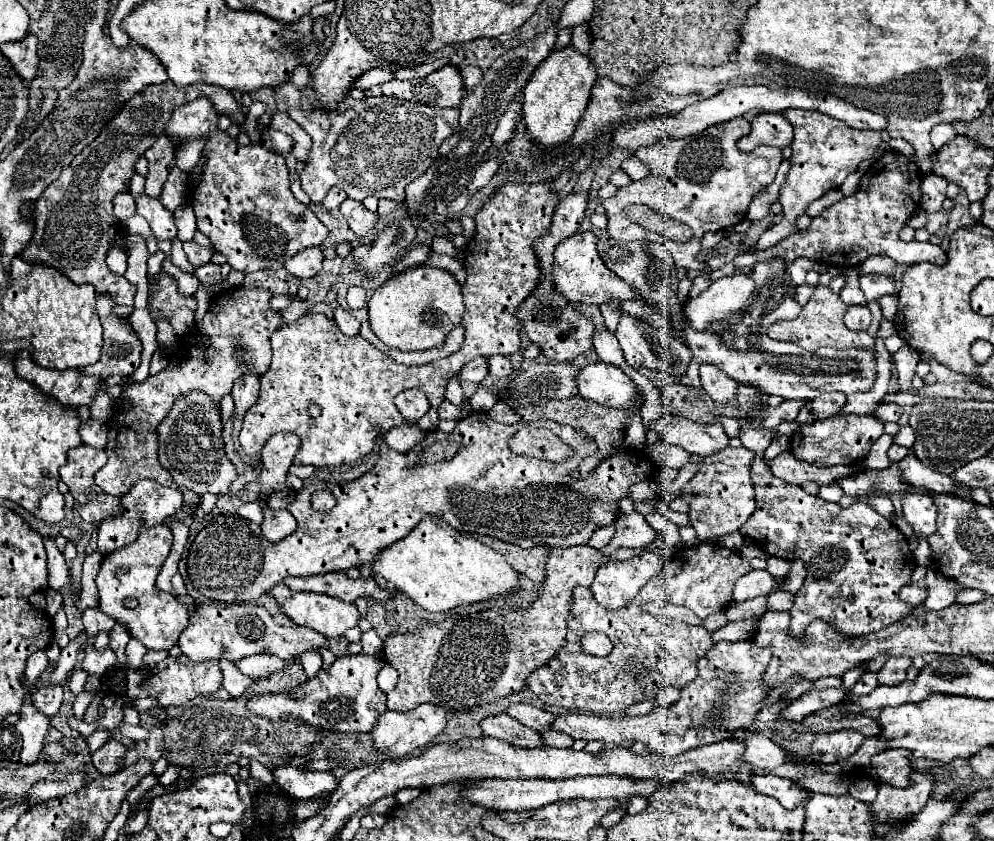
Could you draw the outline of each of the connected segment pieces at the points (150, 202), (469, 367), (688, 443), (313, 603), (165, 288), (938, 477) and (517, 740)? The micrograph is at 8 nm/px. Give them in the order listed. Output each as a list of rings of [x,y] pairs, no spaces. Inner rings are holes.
[[[141,194],[135,202],[137,202],[137,214],[141,214],[149,222],[155,238],[173,240],[177,236],[173,214],[163,208],[159,198],[147,198],[145,194]]]
[[[479,356],[477,360],[471,360],[469,364],[465,364],[459,372],[459,380],[461,382],[481,382],[489,372],[489,362],[487,360],[489,358]]]
[[[679,416],[661,418],[653,424],[653,430],[663,438],[667,444],[679,446],[689,454],[695,456],[711,456],[721,448],[729,446],[729,438],[723,432],[721,424],[697,424]]]
[[[297,592],[287,598],[281,610],[293,624],[315,628],[327,638],[341,638],[345,630],[357,626],[359,610],[355,604],[313,592]]]
[[[163,272],[159,274],[159,284],[157,284],[157,290],[149,294],[149,304],[153,310],[159,310],[161,314],[165,314],[167,318],[173,316],[173,312],[179,308],[179,306],[189,306],[189,308],[197,308],[197,300],[195,298],[187,298],[187,296],[181,296],[177,292],[177,284],[171,276],[165,276]]]
[[[909,454],[907,458],[903,458],[897,466],[901,472],[901,480],[905,480],[905,484],[909,486],[923,486],[933,492],[955,492],[959,498],[967,498],[967,500],[971,498],[963,488],[957,488],[949,476],[943,476],[931,468],[925,468],[915,458],[915,454]]]
[[[497,714],[497,716],[485,718],[481,722],[481,728],[483,728],[485,736],[505,740],[505,742],[509,742],[513,746],[521,746],[521,748],[545,746],[539,732],[535,732],[531,728],[525,728],[523,724],[519,724],[517,720],[513,720],[507,714]]]

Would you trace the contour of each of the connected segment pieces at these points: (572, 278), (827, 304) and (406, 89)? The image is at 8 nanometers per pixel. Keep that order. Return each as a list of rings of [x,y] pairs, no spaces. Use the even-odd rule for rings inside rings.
[[[579,232],[573,234],[569,238],[565,238],[561,244],[557,244],[555,252],[553,252],[553,284],[557,288],[557,292],[561,292],[565,296],[565,300],[569,300],[571,304],[607,304],[607,302],[625,302],[625,300],[639,300],[649,304],[647,300],[643,300],[627,282],[623,282],[617,274],[609,272],[609,268],[605,268],[603,260],[597,254],[597,236],[593,236],[591,232]]]
[[[817,286],[811,300],[803,306],[803,312],[797,320],[791,322],[775,322],[767,328],[769,338],[781,340],[781,342],[795,342],[797,346],[805,348],[807,352],[817,352],[821,346],[847,350],[847,348],[875,348],[873,336],[867,332],[851,332],[843,324],[843,316],[847,312],[847,304],[839,298],[839,294],[831,292],[829,286]]]
[[[447,64],[423,80],[413,80],[413,82],[393,80],[387,84],[373,86],[371,90],[367,90],[367,96],[393,96],[393,98],[419,102],[425,106],[457,108],[461,104],[463,90],[465,84],[461,72],[455,66]]]

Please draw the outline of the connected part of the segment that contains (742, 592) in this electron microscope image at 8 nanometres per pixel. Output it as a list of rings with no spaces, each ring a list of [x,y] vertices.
[[[751,570],[749,574],[741,576],[733,588],[733,600],[749,600],[755,596],[767,596],[773,588],[775,580],[765,570]]]

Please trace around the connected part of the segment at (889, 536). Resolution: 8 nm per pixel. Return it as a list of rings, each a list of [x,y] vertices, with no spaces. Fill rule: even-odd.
[[[743,428],[741,430],[741,444],[749,448],[751,452],[755,452],[755,458],[751,464],[751,480],[755,488],[757,510],[739,528],[739,532],[747,538],[753,538],[755,544],[761,550],[765,550],[769,556],[777,556],[785,560],[803,558],[807,562],[807,578],[801,590],[795,594],[789,630],[795,632],[795,636],[801,636],[803,630],[807,628],[807,622],[821,618],[825,622],[831,622],[835,630],[841,632],[843,636],[859,638],[863,634],[871,634],[875,630],[881,630],[905,618],[909,614],[909,604],[901,602],[899,590],[911,580],[911,574],[915,568],[915,558],[907,546],[907,538],[889,520],[877,514],[869,506],[865,496],[855,500],[849,508],[841,508],[839,504],[807,494],[801,486],[785,484],[783,480],[775,478],[773,472],[769,470],[769,464],[763,460],[765,448],[771,444],[771,440],[773,440],[771,430],[765,430],[765,428]]]

